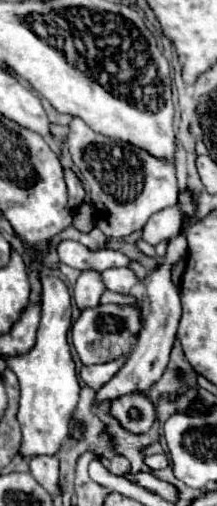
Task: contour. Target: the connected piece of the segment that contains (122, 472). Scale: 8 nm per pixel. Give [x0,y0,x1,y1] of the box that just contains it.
[102,456,130,476]

